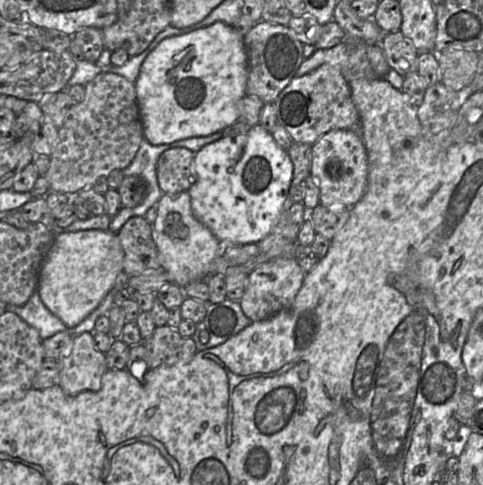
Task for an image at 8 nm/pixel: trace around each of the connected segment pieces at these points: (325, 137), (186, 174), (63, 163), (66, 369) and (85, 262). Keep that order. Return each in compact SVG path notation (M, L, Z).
M336 129L323 134L311 148L311 169L319 188L319 202L333 212L350 209L363 196L368 180L368 157L364 140L354 129Z
M185 147L165 150L157 161L157 181L163 194L187 191L193 183L195 153Z
M99 73L91 81L84 85L85 96L83 100L73 105L68 111L64 124L58 129L58 140L53 153L50 156L50 164L44 176L49 182L51 192L59 192L64 194L75 194L83 189L92 189L92 184L100 177L108 177L113 170L123 170L134 159L142 140L144 139L142 123L140 120L140 113L137 104L135 83L118 74L113 73Z
M90 332L74 337L71 352L59 359L59 365L58 387L69 395L97 392L107 371L105 353L96 348Z
M79 230L55 236L40 269L39 296L47 309L72 328L95 310L123 271L123 250L117 233Z

